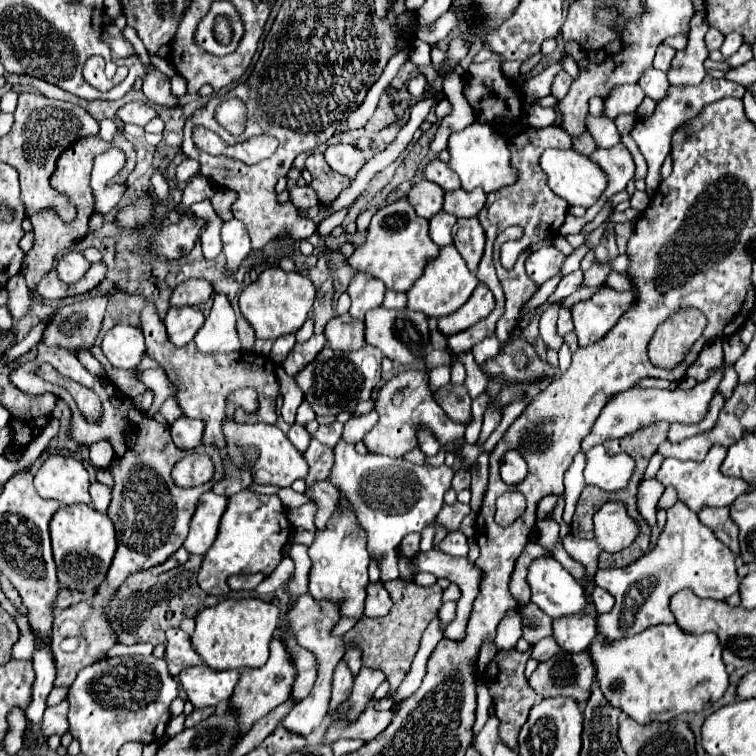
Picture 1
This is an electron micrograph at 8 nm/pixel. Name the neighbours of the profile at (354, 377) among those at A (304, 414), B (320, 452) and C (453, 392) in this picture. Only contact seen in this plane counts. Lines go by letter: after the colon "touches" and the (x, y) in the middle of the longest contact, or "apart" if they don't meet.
A: touches (311, 406)
B: apart
C: apart

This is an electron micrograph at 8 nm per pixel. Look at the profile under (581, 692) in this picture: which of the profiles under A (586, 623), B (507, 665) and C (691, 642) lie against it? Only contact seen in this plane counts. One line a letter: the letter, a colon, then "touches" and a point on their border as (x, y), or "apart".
A: touches (575, 652)
B: touches (533, 689)
C: touches (593, 664)

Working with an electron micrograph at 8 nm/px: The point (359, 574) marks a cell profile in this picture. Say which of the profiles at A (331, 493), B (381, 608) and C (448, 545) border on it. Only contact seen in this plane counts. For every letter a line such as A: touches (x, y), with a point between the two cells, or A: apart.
A: touches (332, 513)
B: touches (365, 599)
C: apart

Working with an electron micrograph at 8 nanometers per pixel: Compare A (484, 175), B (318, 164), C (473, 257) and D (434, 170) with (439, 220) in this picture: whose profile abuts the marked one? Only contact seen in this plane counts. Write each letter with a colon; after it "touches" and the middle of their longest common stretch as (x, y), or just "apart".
A: apart
B: apart
C: touches (451, 232)
D: apart

